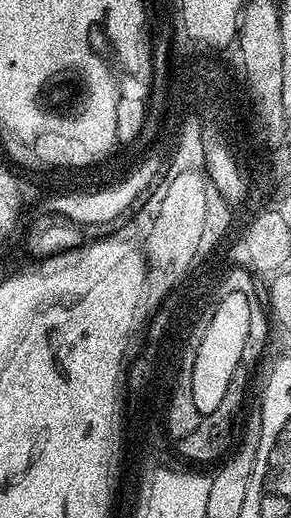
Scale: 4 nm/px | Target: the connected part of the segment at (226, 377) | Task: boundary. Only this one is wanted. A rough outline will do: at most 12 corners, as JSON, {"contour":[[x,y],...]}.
{"contour":[[219,302],[192,367],[202,416],[243,367],[248,306]]}

